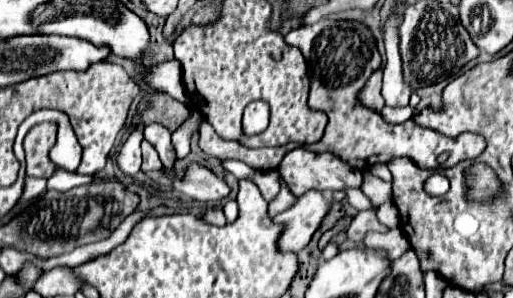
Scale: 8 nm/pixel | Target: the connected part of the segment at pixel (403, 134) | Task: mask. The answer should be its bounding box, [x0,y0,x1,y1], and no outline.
[286,18,486,170]

